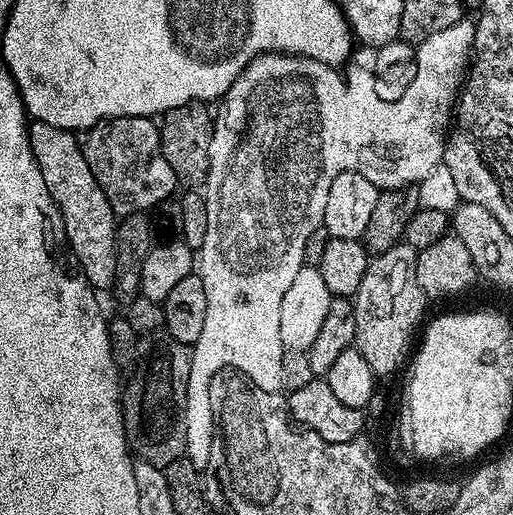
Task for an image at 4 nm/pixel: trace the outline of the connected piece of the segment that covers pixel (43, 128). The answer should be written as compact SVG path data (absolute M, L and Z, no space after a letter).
M35 120L29 122L28 128L32 155L36 159L36 167L40 167L40 175L44 175L48 195L52 195L62 216L67 246L76 255L86 282L94 290L113 290L118 270L116 215L104 191L100 191L96 175L92 175L88 159L84 159L81 140L71 130L52 127L48 123Z

